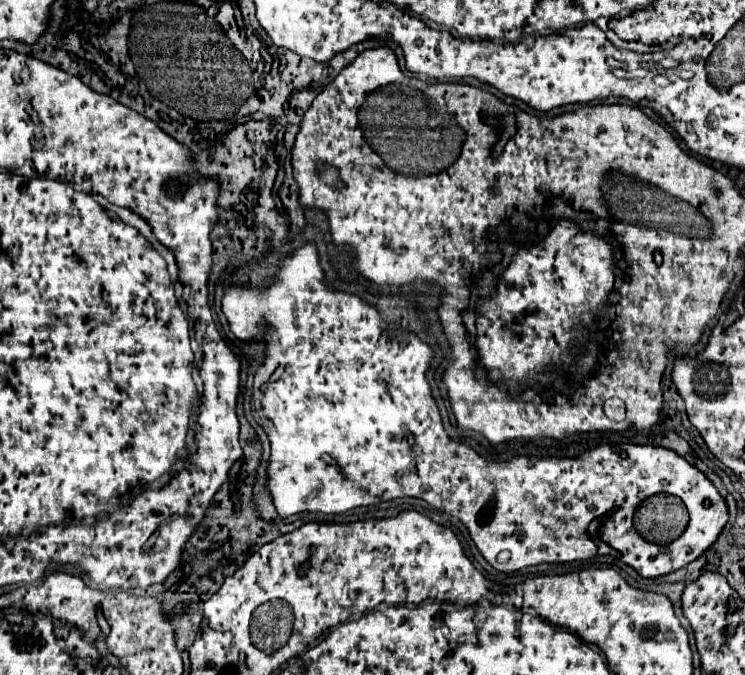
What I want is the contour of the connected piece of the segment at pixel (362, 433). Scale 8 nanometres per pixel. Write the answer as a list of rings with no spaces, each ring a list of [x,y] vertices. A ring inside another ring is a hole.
[[[313,241],[301,245],[291,255],[285,255],[281,259],[279,269],[275,271],[275,279],[269,285],[261,285],[261,287],[227,285],[225,293],[221,297],[221,309],[223,309],[223,313],[229,321],[231,333],[239,341],[243,341],[243,343],[263,343],[265,345],[265,361],[257,369],[253,383],[253,397],[261,400],[261,408],[254,412],[257,419],[261,418],[268,424],[273,423],[273,427],[275,427],[269,433],[271,457],[269,457],[269,465],[267,465],[267,491],[271,495],[271,501],[273,501],[279,517],[283,517],[283,519],[303,512],[333,515],[333,513],[343,513],[343,511],[355,509],[355,507],[367,507],[367,505],[375,505],[375,503],[383,503],[383,501],[391,501],[391,499],[399,499],[399,497],[421,497],[429,505],[437,507],[437,510],[461,519],[467,525],[467,529],[471,533],[471,539],[475,541],[475,545],[481,551],[481,555],[485,557],[485,561],[497,571],[511,573],[511,571],[519,571],[519,569],[539,565],[539,563],[545,563],[545,561],[547,563],[565,563],[565,561],[595,557],[597,555],[597,543],[593,541],[593,535],[599,535],[599,539],[603,543],[607,543],[609,547],[613,547],[615,551],[621,553],[621,559],[625,561],[625,565],[633,567],[645,579],[655,579],[655,577],[667,575],[667,573],[677,571],[677,569],[689,565],[691,561],[695,561],[701,553],[705,553],[715,543],[715,539],[719,537],[721,529],[725,527],[725,523],[729,519],[727,505],[725,505],[723,497],[717,493],[717,489],[713,487],[713,483],[697,467],[693,467],[683,457],[679,457],[675,451],[665,449],[665,447],[625,443],[623,445],[625,453],[618,453],[618,450],[613,449],[613,446],[610,447],[607,443],[603,443],[603,445],[597,445],[593,449],[583,451],[577,457],[513,457],[511,461],[495,463],[495,461],[487,461],[485,457],[475,453],[469,445],[449,439],[449,435],[443,429],[437,403],[431,395],[431,387],[427,383],[427,371],[429,371],[429,365],[431,365],[431,359],[433,359],[433,349],[427,343],[423,343],[419,337],[413,337],[411,341],[389,339],[387,333],[383,333],[381,327],[379,327],[379,311],[377,309],[373,309],[369,303],[365,303],[357,295],[349,295],[349,293],[343,293],[343,291],[333,291],[325,281],[325,273],[323,273],[319,253],[317,253],[317,247],[315,247]],[[659,491],[677,495],[689,511],[689,525],[687,525],[685,533],[669,545],[653,545],[653,543],[643,541],[639,537],[639,533],[635,531],[633,521],[631,521],[635,509],[641,503],[641,497],[655,495]]]

